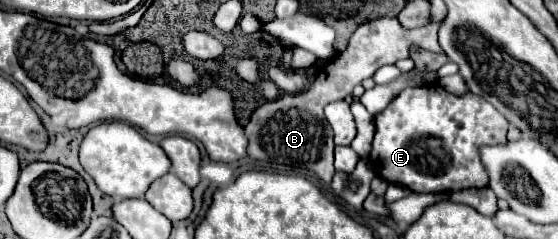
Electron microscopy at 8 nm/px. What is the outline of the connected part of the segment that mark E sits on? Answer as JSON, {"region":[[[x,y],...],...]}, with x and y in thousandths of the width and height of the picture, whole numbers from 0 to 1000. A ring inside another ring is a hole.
{"region":[[[783,351],[726,368],[672,485],[672,577],[661,678],[676,736],[694,762],[722,770],[740,803],[869,787],[873,720],[866,711],[855,619],[905,594],[909,536],[909,494],[848,385],[815,402]]]}

